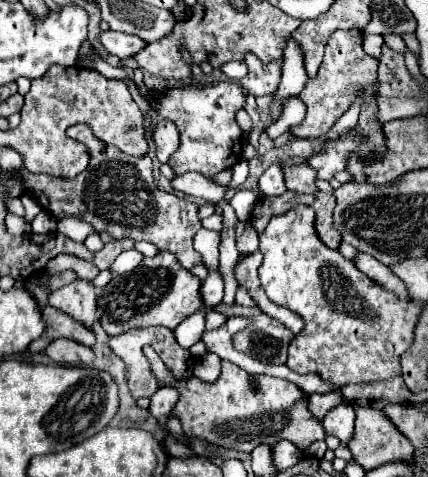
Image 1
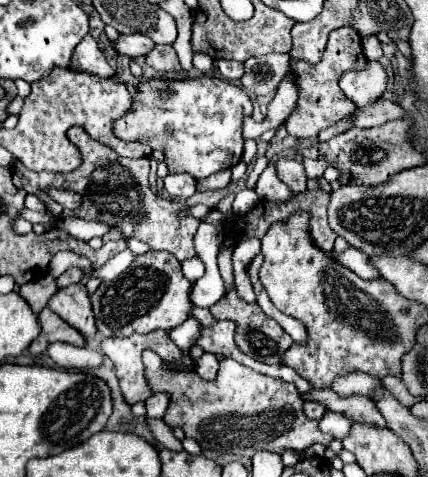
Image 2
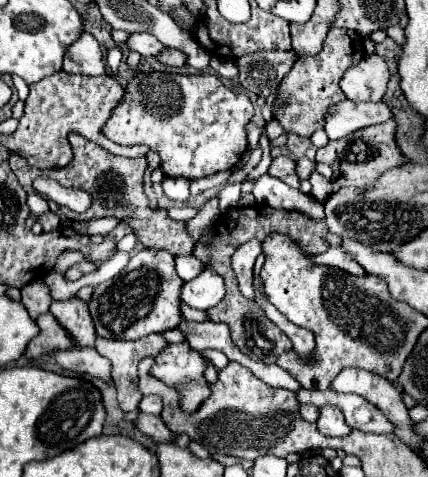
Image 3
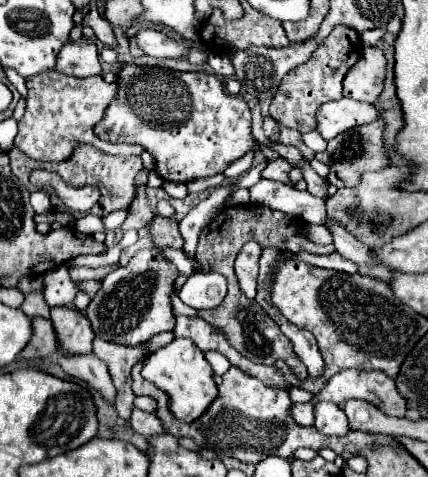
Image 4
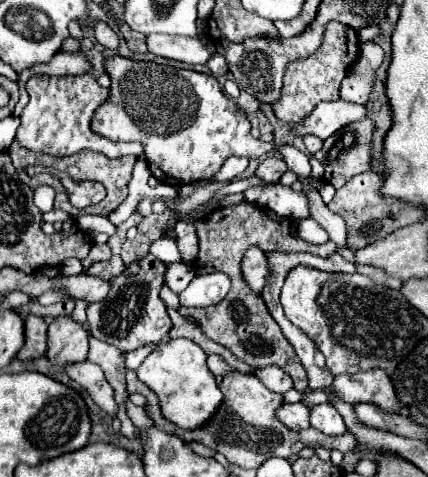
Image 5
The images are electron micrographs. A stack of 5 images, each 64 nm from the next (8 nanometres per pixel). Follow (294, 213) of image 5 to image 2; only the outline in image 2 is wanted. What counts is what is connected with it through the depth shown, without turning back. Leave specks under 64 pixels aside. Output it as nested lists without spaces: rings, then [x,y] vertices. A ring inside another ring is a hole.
[[[268,164],[266,170],[260,174],[258,182],[256,182],[256,194],[264,200],[272,200],[272,202],[280,202],[280,200],[288,200],[292,196],[292,192],[288,190],[288,186],[282,184],[282,180],[276,174],[276,166]]]

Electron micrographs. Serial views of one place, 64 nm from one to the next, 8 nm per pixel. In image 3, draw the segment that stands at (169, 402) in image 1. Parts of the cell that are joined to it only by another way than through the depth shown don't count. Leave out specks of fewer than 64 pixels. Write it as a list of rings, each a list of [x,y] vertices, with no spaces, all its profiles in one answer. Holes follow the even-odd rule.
[[[144,396],[142,402],[138,404],[138,408],[146,414],[160,414],[162,412],[162,400],[160,400],[160,396]]]

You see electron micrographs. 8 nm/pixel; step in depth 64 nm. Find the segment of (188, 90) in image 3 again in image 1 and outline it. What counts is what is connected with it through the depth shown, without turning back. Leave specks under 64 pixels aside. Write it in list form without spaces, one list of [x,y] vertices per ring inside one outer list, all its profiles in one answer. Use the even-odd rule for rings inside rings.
[[[214,82],[206,88],[186,86],[176,88],[160,96],[156,108],[150,110],[150,118],[156,124],[160,118],[172,120],[180,130],[180,148],[170,158],[170,166],[176,174],[200,172],[208,178],[232,168],[242,154],[242,132],[234,120],[234,114],[244,106],[244,92],[236,82]]]

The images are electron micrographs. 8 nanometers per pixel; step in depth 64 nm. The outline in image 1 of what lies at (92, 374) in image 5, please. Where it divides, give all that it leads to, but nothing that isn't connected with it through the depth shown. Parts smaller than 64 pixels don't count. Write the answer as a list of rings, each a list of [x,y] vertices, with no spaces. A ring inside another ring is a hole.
[[[68,338],[54,340],[46,348],[46,354],[54,362],[70,364],[70,366],[84,366],[84,364],[90,364],[94,360],[94,352],[88,346],[84,346],[80,342],[74,342],[74,340],[68,340]]]

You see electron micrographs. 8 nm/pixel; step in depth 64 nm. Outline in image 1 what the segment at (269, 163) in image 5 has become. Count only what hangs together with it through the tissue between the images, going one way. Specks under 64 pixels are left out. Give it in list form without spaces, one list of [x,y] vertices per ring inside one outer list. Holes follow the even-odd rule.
[[[302,162],[302,164],[284,164],[284,178],[286,178],[286,188],[296,192],[296,194],[316,194],[316,172]]]

